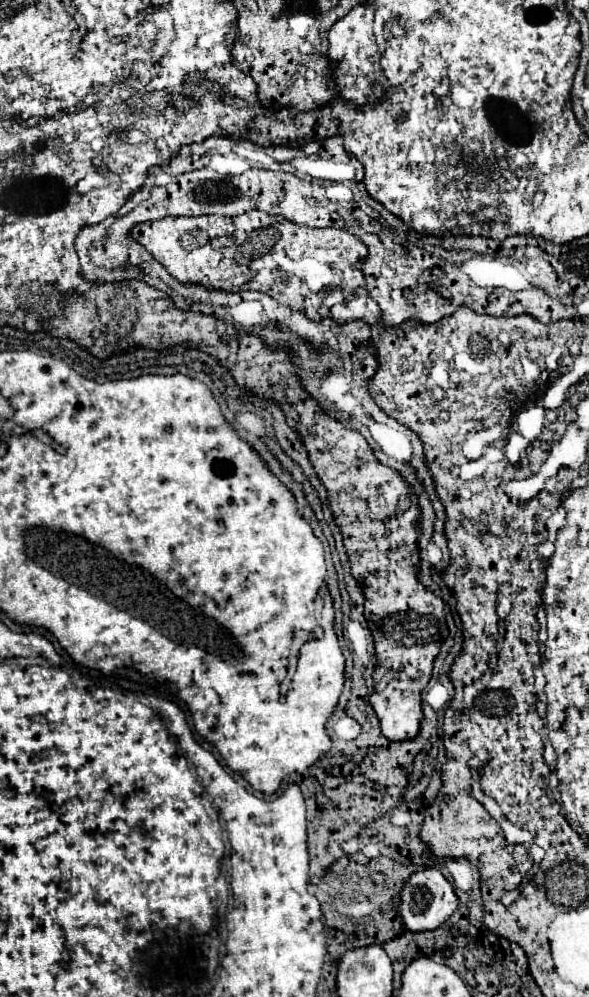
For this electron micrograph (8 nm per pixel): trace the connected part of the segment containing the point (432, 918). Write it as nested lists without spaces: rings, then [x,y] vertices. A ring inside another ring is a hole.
[[[426,868],[420,872],[414,872],[408,882],[402,888],[402,904],[400,904],[400,916],[404,920],[404,926],[412,932],[424,932],[424,930],[436,930],[442,922],[446,922],[454,912],[458,912],[460,900],[454,892],[454,886],[450,880],[444,878],[440,870]]]

